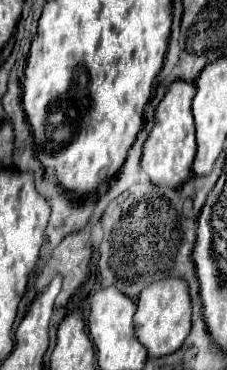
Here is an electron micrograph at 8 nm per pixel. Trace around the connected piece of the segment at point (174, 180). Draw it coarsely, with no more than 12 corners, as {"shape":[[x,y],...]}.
{"shape":[[173,82],[155,108],[141,168],[179,188],[195,158],[193,82]]}

